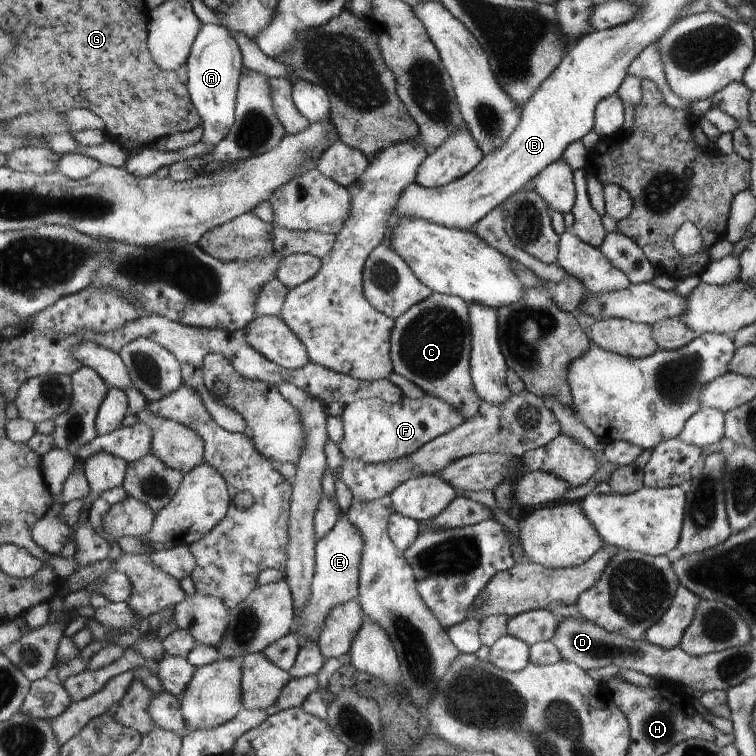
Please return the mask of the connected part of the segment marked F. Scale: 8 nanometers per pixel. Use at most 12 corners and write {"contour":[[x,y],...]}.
{"contour":[[426,394],[344,407],[347,460],[401,460],[465,418]]}

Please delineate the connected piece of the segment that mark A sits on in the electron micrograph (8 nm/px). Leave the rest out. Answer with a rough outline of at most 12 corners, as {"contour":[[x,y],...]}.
{"contour":[[202,24],[186,64],[217,146],[237,120],[245,68],[240,44],[220,24]]}

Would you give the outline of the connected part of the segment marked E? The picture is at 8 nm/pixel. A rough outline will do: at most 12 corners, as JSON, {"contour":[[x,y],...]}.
{"contour":[[343,513],[318,539],[311,600],[297,638],[320,636],[360,595],[365,540]]}

